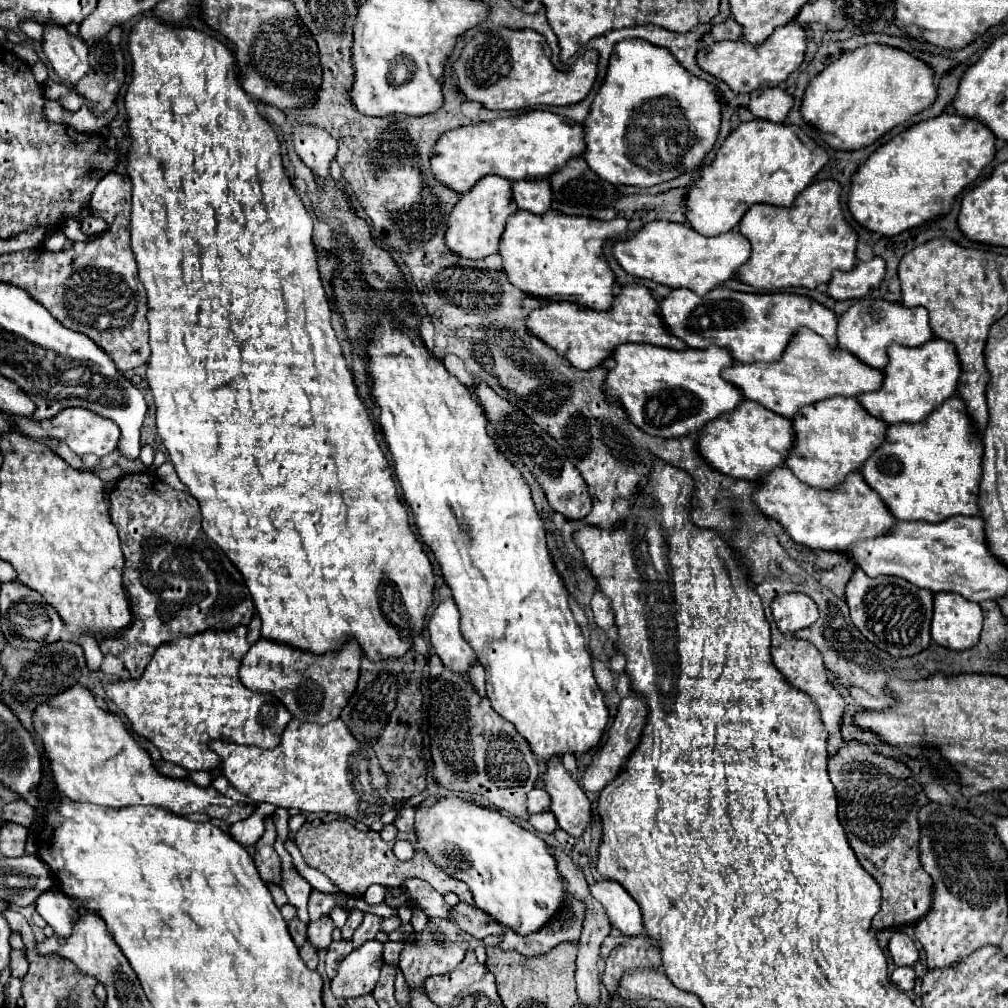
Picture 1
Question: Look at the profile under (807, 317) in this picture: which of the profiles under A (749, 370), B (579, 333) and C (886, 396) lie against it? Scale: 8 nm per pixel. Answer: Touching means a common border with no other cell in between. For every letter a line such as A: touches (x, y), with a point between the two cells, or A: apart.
A: touches (787, 346)
B: touches (667, 328)
C: apart

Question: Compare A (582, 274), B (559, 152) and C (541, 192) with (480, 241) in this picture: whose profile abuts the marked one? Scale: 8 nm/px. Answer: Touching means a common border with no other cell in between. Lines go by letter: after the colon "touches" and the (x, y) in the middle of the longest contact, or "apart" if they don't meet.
A: touches (503, 229)
B: touches (487, 176)
C: touches (511, 197)

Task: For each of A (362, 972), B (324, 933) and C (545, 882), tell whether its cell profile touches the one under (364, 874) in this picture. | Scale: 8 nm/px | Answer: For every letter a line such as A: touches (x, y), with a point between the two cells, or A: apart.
A: apart
B: apart
C: touches (439, 865)

